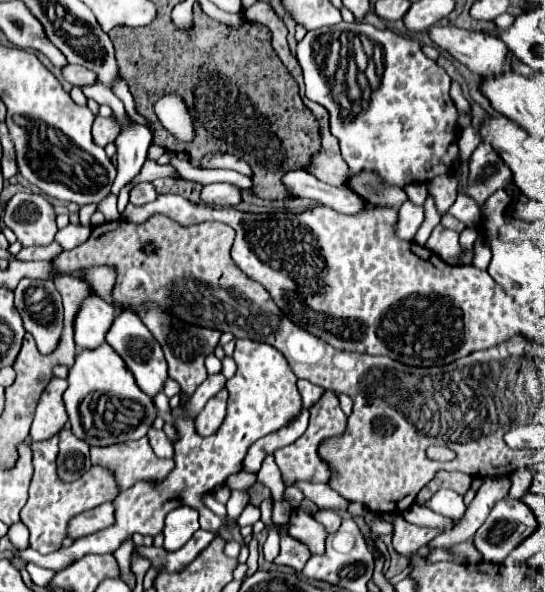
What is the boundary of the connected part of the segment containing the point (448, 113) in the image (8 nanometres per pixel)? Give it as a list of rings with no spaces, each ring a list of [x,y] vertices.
[[[357,22],[357,34],[365,34],[373,44],[373,50],[375,50],[373,60],[375,60],[375,68],[379,68],[379,88],[371,92],[371,100],[367,108],[359,112],[359,116],[341,118],[339,104],[335,104],[331,96],[325,96],[325,92],[331,92],[331,90],[325,90],[329,88],[329,82],[323,76],[323,70],[317,62],[317,54],[325,52],[331,46],[333,34],[335,34],[335,28],[319,28],[319,30],[307,32],[307,36],[297,44],[297,60],[305,76],[305,86],[307,86],[305,96],[321,104],[323,108],[327,108],[327,112],[331,114],[331,134],[339,140],[341,154],[349,164],[351,172],[357,174],[361,170],[375,170],[387,184],[395,184],[395,186],[407,186],[411,182],[427,182],[433,176],[449,174],[455,166],[457,152],[459,152],[457,148],[459,126],[457,126],[457,108],[449,96],[451,78],[447,76],[447,72],[421,52],[421,46],[417,40],[405,38],[393,30],[377,30],[371,24]]]

